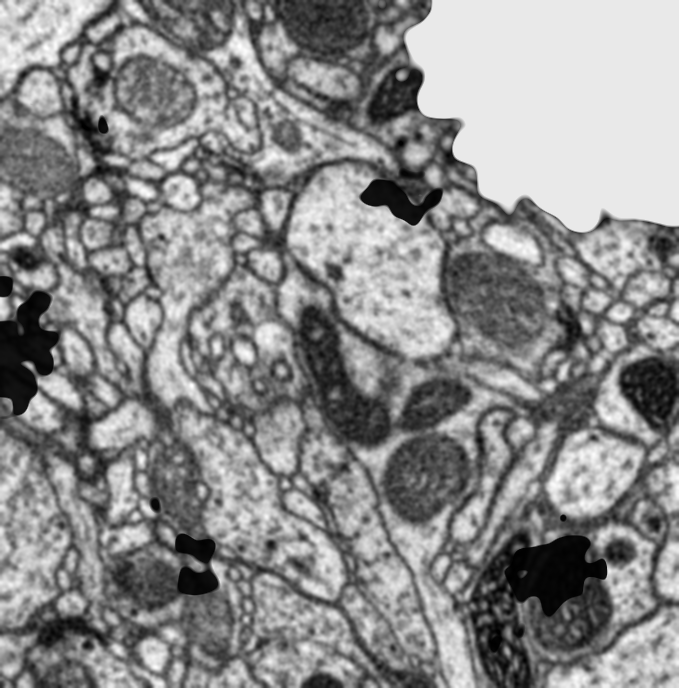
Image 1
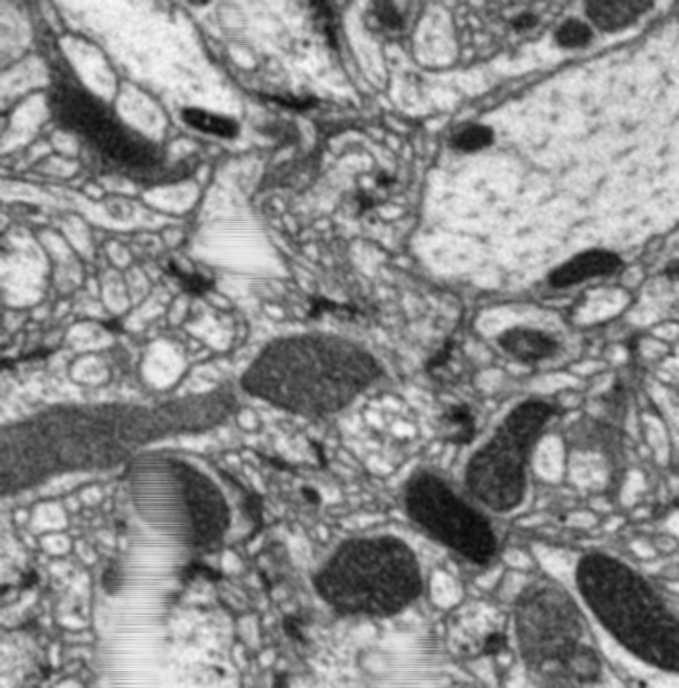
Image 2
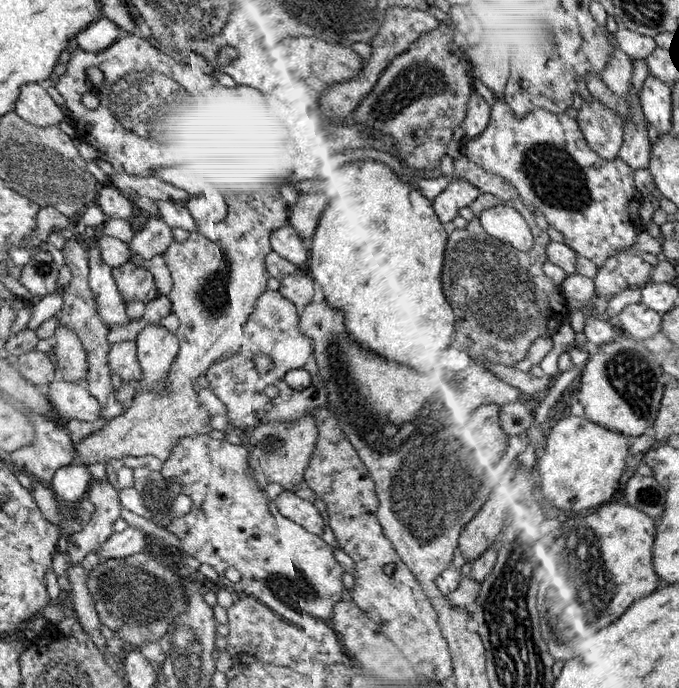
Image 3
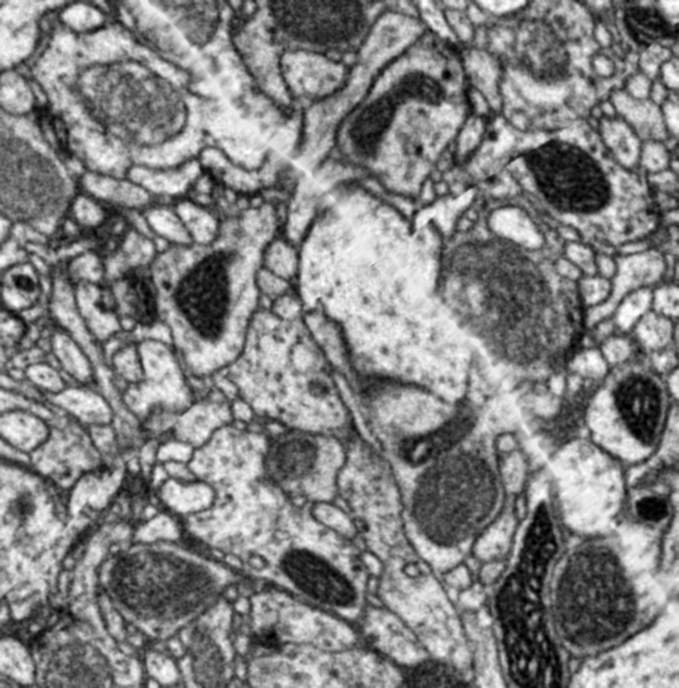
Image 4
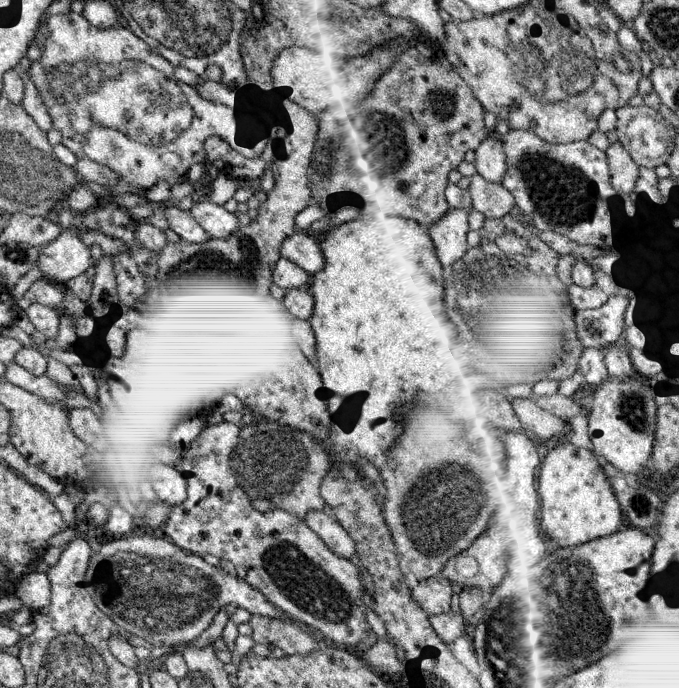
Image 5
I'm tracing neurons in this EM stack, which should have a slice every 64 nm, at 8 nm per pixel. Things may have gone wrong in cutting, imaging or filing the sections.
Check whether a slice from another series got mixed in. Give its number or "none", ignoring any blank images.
2

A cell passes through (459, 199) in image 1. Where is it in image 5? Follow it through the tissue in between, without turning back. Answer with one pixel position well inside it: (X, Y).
(448, 236)

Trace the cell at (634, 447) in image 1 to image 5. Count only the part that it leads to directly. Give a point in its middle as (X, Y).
(577, 505)

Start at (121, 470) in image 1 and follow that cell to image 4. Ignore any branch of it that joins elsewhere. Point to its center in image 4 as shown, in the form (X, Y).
(99, 677)

